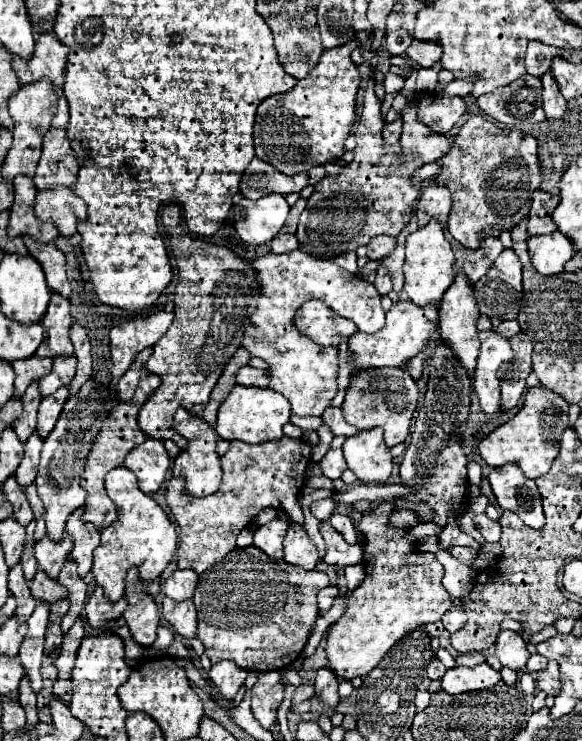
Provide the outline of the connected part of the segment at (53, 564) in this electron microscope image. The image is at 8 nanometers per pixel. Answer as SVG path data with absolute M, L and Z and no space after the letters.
M64 534L60 542L54 542L50 536L44 536L42 540L38 540L34 544L34 556L38 560L38 568L46 570L46 574L50 574L52 578L58 578L62 562L70 554L72 544L74 542L70 534Z

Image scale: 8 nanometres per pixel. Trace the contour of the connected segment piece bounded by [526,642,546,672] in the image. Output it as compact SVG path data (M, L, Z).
M528 642L528 650L530 650L530 658L528 658L526 670L528 670L528 672L538 672L538 670L542 670L542 666L546 666L546 658L536 652L536 646L534 646L532 642Z

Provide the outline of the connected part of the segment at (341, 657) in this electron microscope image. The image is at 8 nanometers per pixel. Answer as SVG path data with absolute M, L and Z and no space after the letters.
M380 502L374 510L362 516L360 530L366 534L366 578L356 590L346 592L346 610L328 628L326 654L330 668L338 678L352 680L354 676L366 676L400 638L428 622L440 620L444 612L454 606L450 594L440 582L444 568L438 560L416 566L404 564L404 558L418 552L418 540L408 534L408 528L390 524L394 510L396 508L392 502Z

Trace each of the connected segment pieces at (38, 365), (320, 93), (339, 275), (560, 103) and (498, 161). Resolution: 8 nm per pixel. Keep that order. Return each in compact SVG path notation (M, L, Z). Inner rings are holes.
M30 356L26 360L18 360L12 364L14 372L16 372L16 392L14 396L20 398L24 394L24 390L28 388L28 384L34 380L34 378L42 378L42 374L46 374L46 370L50 370L52 366L52 360L50 358L40 358L40 356Z
M352 42L332 50L324 50L314 70L304 80L298 80L292 90L262 100L254 122L254 146L256 146L256 156L260 160L272 164L276 170L284 174L298 174L310 170L316 164L324 164L334 158L340 158L344 154L344 140L356 116L354 102L356 102L356 92L360 88L358 67L350 60L352 50L354 50Z
M298 248L288 254L260 256L252 262L252 266L258 270L262 300L250 318L252 324L246 328L242 346L252 356L260 356L270 364L270 388L280 392L290 402L296 416L320 416L338 392L338 350L322 348L302 334L294 326L294 314L302 302L320 298L336 314L352 320L360 332L374 334L384 326L386 318L386 312L380 304L380 294L374 284L362 280L358 274L344 272L334 262L314 258Z
M548 70L544 76L542 76L542 86L544 86L544 112L548 118L560 118L564 112L566 112L566 100L562 98L560 90L558 90L558 84L552 76L552 72Z
M472 116L454 136L454 144L450 152L440 160L440 172L436 176L438 182L446 184L452 192L452 210L448 214L450 234L466 248L474 248L480 244L480 238L486 234L500 234L504 230L512 230L528 212L532 192L540 186L540 168L538 168L538 150L536 140L522 130L504 128L486 120L484 116Z

